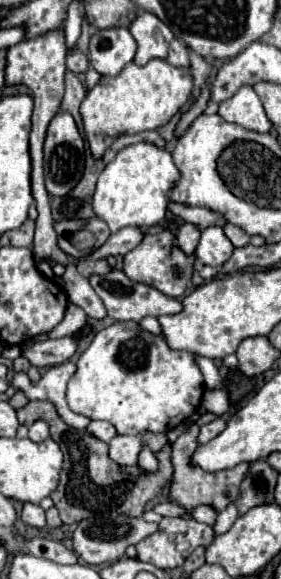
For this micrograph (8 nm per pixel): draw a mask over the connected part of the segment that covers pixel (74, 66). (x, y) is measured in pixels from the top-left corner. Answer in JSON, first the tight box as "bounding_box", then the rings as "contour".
{"bounding_box":[66,50,90,74],"contour":[[[68,50],[68,56],[66,56],[66,66],[70,72],[74,74],[80,74],[80,72],[86,72],[88,66],[90,66],[90,60],[86,54],[82,54],[80,50]]]}

